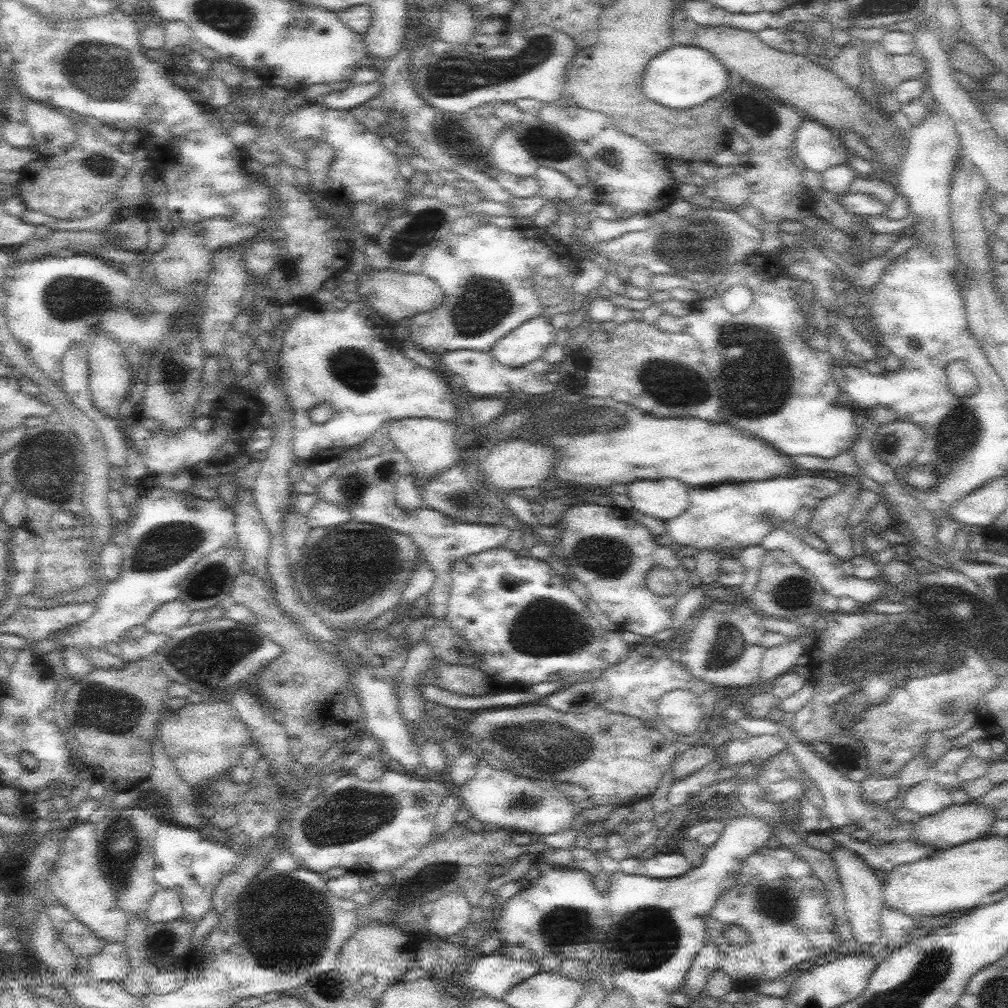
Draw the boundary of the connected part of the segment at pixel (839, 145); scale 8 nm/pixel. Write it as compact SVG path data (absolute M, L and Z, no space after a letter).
M812 119L802 120L794 135L795 154L810 171L824 173L826 170L849 162L850 152L834 130L828 129Z

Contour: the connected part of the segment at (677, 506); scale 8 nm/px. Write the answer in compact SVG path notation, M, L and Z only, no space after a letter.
M677 478L634 481L627 492L633 508L664 522L679 517L690 506L689 488Z

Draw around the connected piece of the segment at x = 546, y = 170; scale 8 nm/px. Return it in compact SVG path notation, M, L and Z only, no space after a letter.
M542 165L539 166L535 174L540 185L540 192L547 200L557 202L557 200L572 200L577 198L579 186L566 174L554 168Z

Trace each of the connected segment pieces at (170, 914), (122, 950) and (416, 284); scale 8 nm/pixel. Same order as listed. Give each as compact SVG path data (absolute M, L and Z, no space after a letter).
M175 888L159 890L152 895L146 913L149 922L154 924L172 922L182 918L184 912L180 892Z
M123 942L105 943L104 948L85 961L90 976L105 981L122 982L129 973L129 954Z
M388 268L373 269L369 274L370 277L363 271L359 274L360 278L354 282L359 285L358 292L369 300L378 314L392 318L392 322L398 322L402 318L410 320L417 314L436 310L444 302L445 292L442 287L436 280L426 276L422 271L416 274L408 274Z

